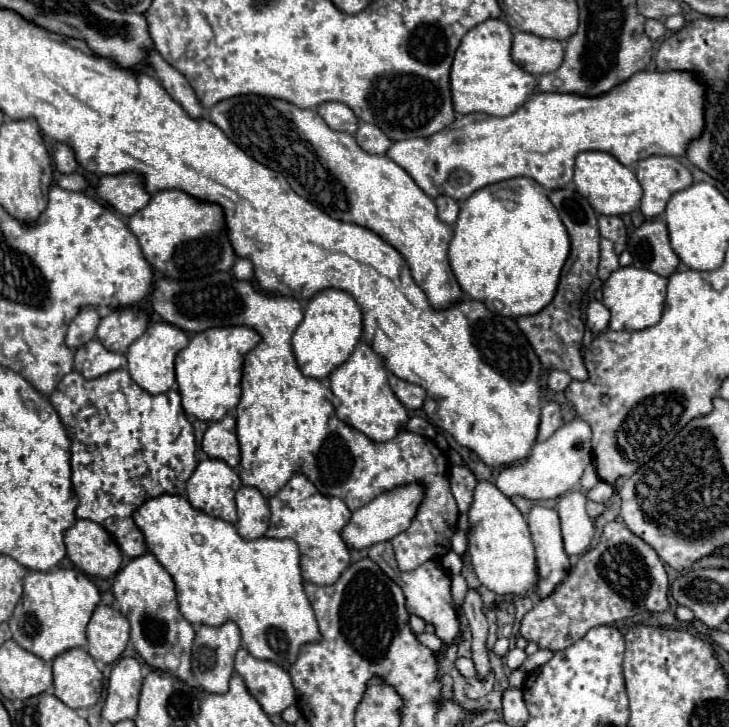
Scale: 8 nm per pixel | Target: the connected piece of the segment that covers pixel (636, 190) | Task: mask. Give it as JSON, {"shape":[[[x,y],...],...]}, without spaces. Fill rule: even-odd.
{"shape":[[[583,151],[575,161],[575,177],[573,183],[577,191],[591,203],[591,207],[601,215],[625,215],[639,207],[643,189],[635,177],[635,173],[621,165],[613,155],[605,151]]]}

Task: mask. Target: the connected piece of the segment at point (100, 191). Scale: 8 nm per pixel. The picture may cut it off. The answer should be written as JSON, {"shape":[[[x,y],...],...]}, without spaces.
{"shape":[[[133,173],[99,177],[95,193],[103,203],[111,205],[123,217],[137,213],[151,199],[151,195],[143,187],[141,177]]]}

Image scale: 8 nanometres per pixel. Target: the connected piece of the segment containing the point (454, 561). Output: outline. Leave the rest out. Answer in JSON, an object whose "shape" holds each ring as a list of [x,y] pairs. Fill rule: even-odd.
{"shape":[[[447,551],[443,557],[441,557],[441,565],[443,569],[449,573],[449,575],[457,575],[463,567],[463,557],[457,555],[455,551]]]}

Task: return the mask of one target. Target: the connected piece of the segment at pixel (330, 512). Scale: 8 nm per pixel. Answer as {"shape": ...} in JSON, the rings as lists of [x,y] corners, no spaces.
{"shape":[[[293,475],[289,483],[269,499],[271,521],[267,537],[293,539],[301,551],[303,579],[315,585],[331,585],[351,565],[351,551],[341,537],[343,527],[351,521],[349,507],[337,497],[325,497],[315,491],[313,483],[303,475]]]}

